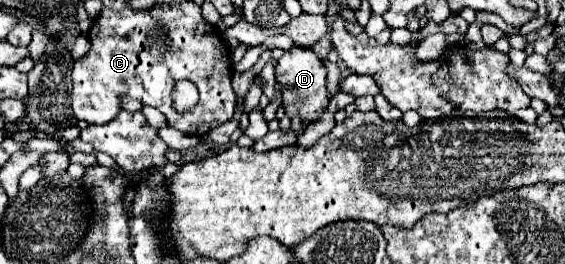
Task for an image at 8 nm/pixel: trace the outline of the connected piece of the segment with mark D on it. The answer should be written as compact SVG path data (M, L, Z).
M293 47L289 51L285 51L285 55L277 61L275 67L275 75L279 85L283 87L281 91L281 101L285 107L285 113L289 117L297 115L301 117L301 123L307 127L315 121L321 119L321 115L327 111L329 105L329 97L327 97L327 87L325 87L325 65L323 61L311 51L311 49L303 49L303 47Z

